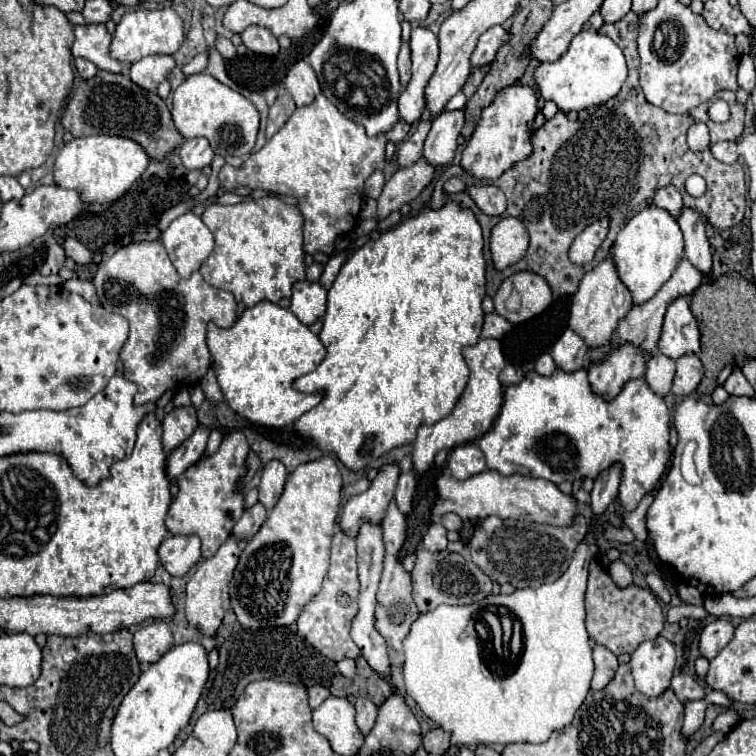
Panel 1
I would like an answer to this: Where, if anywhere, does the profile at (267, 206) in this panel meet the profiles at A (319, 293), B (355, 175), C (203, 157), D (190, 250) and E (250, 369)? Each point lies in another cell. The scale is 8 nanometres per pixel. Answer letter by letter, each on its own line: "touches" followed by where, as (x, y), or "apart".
A: touches (293, 285)
B: touches (302, 227)
C: apart
D: touches (214, 240)
E: touches (261, 301)

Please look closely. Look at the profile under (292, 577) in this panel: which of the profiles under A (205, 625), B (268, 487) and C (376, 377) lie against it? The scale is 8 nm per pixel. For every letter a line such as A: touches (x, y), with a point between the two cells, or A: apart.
A: touches (233, 575)
B: touches (282, 492)
C: touches (331, 454)

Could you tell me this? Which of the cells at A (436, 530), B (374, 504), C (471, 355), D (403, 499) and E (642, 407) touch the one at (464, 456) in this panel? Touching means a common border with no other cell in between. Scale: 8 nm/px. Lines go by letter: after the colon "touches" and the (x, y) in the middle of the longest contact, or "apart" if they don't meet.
A: apart
B: apart
C: touches (461, 444)
D: apart
E: touches (483, 453)

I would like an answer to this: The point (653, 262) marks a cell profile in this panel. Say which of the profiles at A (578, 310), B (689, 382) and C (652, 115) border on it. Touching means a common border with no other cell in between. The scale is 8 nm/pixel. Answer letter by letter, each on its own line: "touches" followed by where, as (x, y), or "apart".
A: touches (620, 278)
B: apart
C: touches (625, 225)

